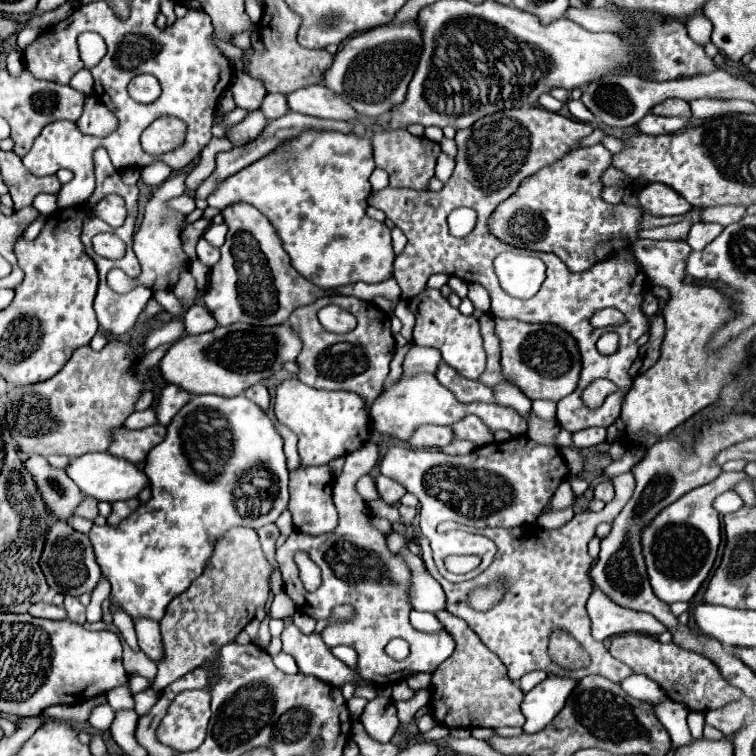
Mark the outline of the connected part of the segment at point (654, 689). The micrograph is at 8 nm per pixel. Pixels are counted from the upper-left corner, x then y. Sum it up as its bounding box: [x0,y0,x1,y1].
[620,675,666,703]

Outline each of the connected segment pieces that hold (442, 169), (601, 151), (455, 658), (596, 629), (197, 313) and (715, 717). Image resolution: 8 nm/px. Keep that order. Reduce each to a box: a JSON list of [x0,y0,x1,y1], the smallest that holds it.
[[436,153,456,183],[490,143,644,273],[432,611,524,729],[586,587,668,641],[184,305,216,335],[706,699,750,737]]

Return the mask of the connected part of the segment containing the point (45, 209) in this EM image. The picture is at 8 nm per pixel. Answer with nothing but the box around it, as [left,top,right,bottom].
[32,195,58,215]

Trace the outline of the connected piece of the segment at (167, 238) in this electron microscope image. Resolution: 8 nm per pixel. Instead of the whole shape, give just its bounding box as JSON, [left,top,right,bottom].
[107,173,188,293]

